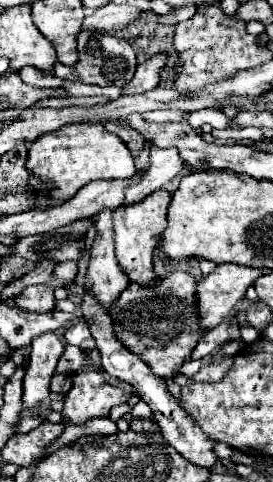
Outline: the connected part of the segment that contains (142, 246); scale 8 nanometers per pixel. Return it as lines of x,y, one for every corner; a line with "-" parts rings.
157,190
151,196
147,196
143,202
133,206
123,206
121,220
113,220
115,230
115,254
119,260
119,266
127,272
129,282
137,282
141,286
151,286
157,282
157,276
153,272
153,250
157,248
163,230
167,228
167,208
169,208
171,196
165,190

